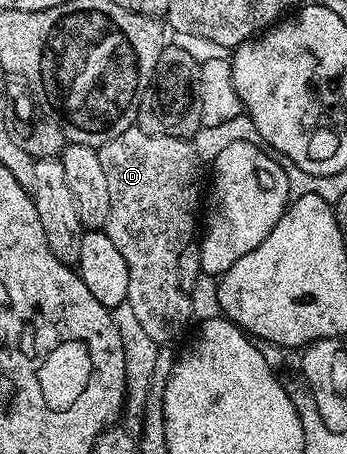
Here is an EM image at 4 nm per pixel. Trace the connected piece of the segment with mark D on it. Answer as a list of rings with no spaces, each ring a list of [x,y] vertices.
[[[139,126],[118,134],[118,138],[100,145],[98,151],[102,171],[106,173],[106,183],[110,186],[110,214],[103,231],[108,233],[110,242],[118,246],[122,258],[126,258],[126,270],[130,274],[127,302],[142,330],[146,330],[147,337],[158,345],[171,345],[174,341],[172,339],[192,320],[192,300],[188,297],[191,295],[180,284],[178,254],[182,254],[182,250],[193,243],[198,232],[196,215],[202,212],[200,155],[196,152],[195,143],[169,136],[151,136]]]

